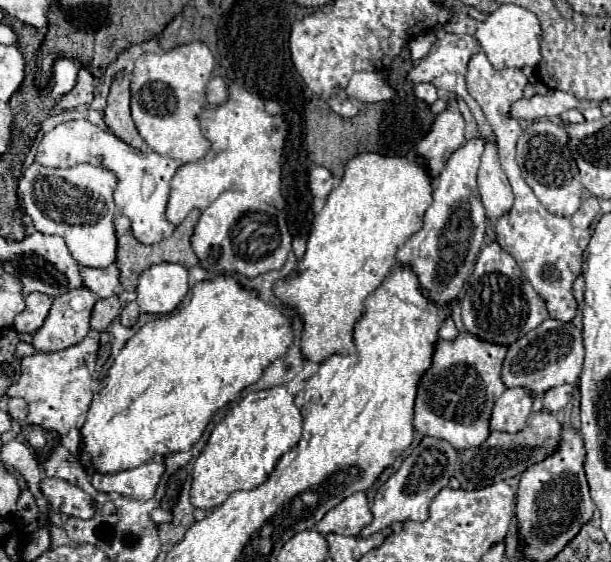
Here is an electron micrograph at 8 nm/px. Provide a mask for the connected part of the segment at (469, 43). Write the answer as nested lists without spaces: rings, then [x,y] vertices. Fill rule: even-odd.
[[[438,30],[436,36],[438,36],[438,50],[432,52],[432,54],[428,54],[426,60],[422,58],[422,60],[420,60],[420,62],[418,62],[408,74],[406,74],[406,78],[408,78],[410,82],[414,82],[414,84],[428,82],[428,84],[434,84],[436,88],[450,90],[450,92],[462,96],[462,98],[468,102],[468,106],[470,106],[470,110],[472,110],[476,122],[480,124],[480,130],[482,130],[484,140],[494,142],[492,128],[490,128],[490,124],[488,124],[484,112],[482,112],[480,106],[478,106],[478,104],[466,94],[466,64],[468,64],[468,60],[470,60],[472,54],[480,52],[480,44],[478,44],[478,40],[476,40],[474,36],[468,36],[468,34],[448,34],[448,32],[444,32],[444,30]]]

